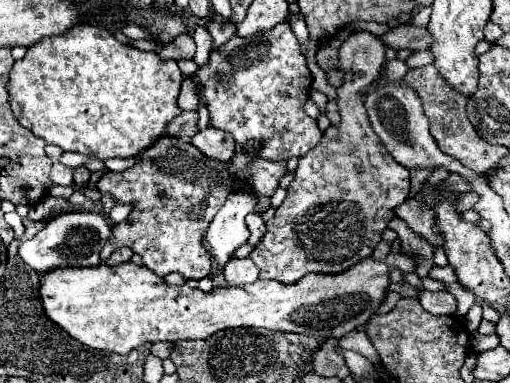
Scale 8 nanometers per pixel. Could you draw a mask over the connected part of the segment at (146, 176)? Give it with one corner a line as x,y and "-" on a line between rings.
163,135
151,149
139,153
139,157
139,163
131,169
123,173
107,171
97,181
101,193
111,193
119,203
135,203
131,215
123,223
111,227
111,239
103,247
101,259
107,261
117,249
129,247
133,253
141,255
143,265
159,277
173,271
181,273
187,281
207,277
211,273
211,261
201,239
231,189
237,185
227,171
227,163
211,161
191,143
169,135

